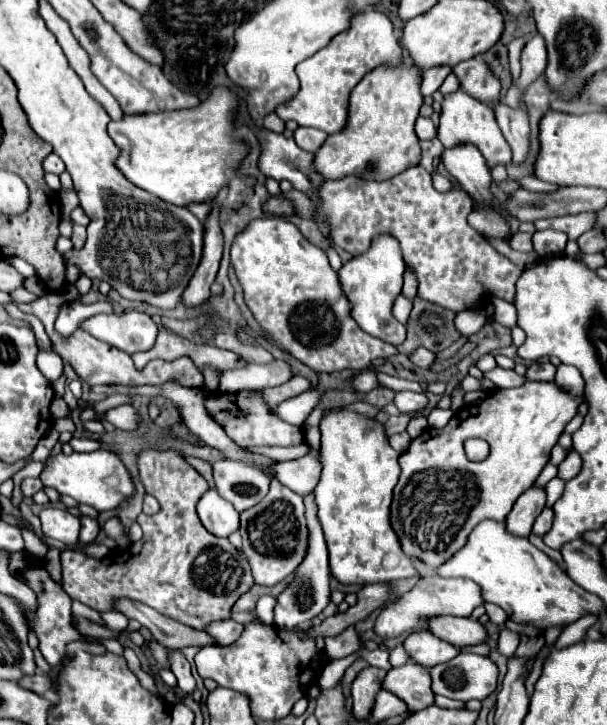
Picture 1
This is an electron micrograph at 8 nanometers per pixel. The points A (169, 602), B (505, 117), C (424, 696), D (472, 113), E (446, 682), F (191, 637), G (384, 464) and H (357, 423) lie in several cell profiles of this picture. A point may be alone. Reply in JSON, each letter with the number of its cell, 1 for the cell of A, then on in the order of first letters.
{"A":1,"B":2,"C":3,"D":4,"E":5,"F":6,"G":7,"H":7}

